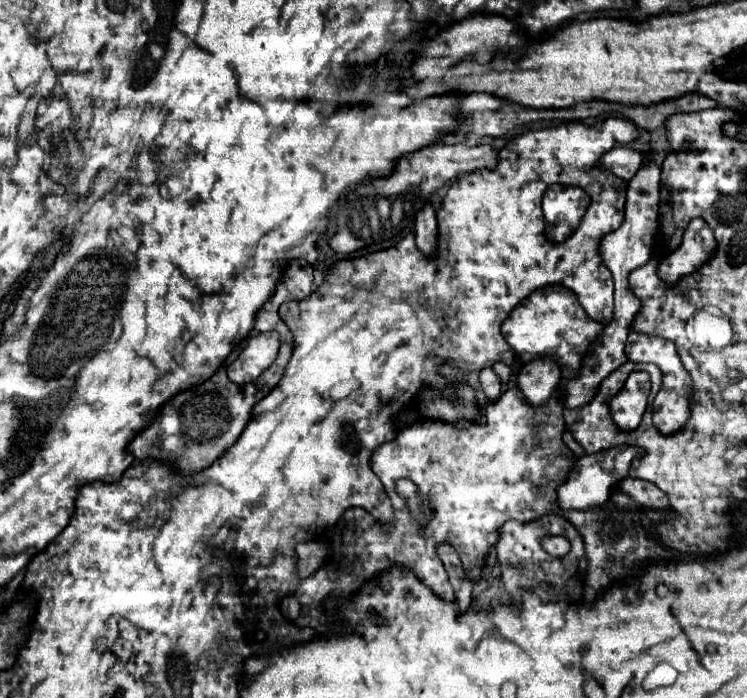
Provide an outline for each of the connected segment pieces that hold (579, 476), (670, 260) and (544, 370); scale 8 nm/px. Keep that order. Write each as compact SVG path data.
M621 444L621 446L617 446L617 464L609 462L609 460L615 458L615 454L609 452L609 450L579 458L579 462L573 468L573 472L569 474L569 480L557 488L557 496L559 496L561 508L565 508L565 510L587 510L587 508L605 504L607 498L609 498L609 494L611 494L611 488L617 482L621 482L621 480L627 478L629 468L631 468L631 460L637 458L637 456L641 456L641 454L643 452L641 452L639 446Z
M691 220L685 228L681 246L659 262L661 280L675 286L683 276L693 274L705 260L709 260L715 246L717 240L713 240L713 232L709 232L705 220Z
M531 360L517 376L519 388L529 404L539 406L551 398L561 382L561 368L553 360Z

